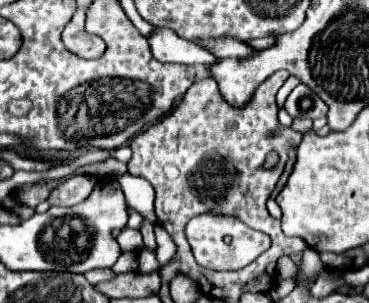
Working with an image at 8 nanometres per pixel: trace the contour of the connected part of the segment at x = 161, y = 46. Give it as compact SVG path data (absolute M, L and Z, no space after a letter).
M158 27L152 35L148 35L150 51L158 61L164 63L186 63L186 65L200 65L208 63L214 65L218 59L210 51L204 51L204 47L194 45L192 41L180 39L176 33Z

